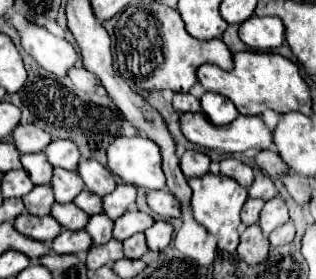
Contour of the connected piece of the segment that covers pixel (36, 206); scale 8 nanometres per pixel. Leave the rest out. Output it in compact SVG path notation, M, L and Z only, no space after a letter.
M35 186L29 194L23 196L23 204L29 214L33 216L47 216L53 206L53 190L51 186Z

